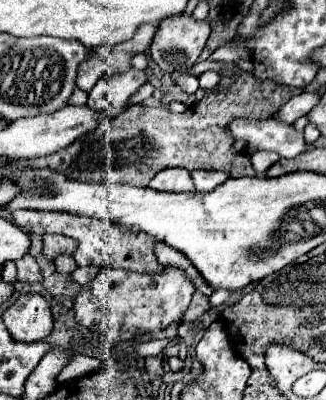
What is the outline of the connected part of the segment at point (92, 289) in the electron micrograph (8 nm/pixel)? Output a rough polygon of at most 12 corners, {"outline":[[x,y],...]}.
{"outline":[[102,269],[74,299],[110,345],[184,321],[182,271]]}

